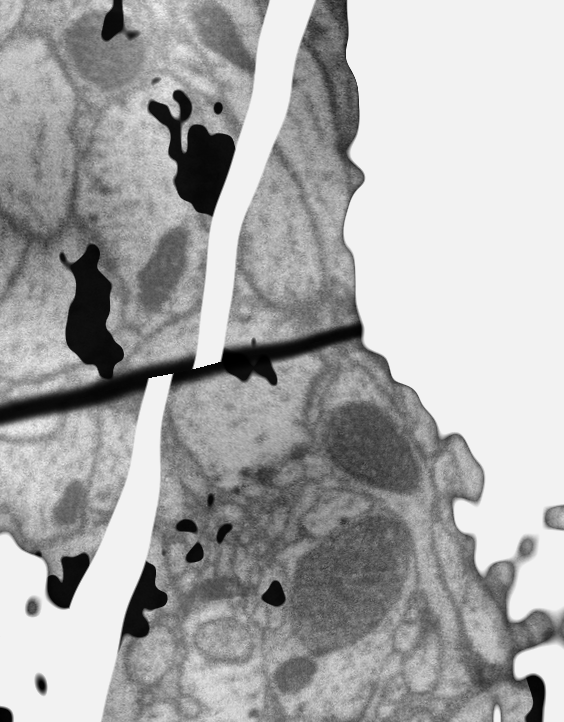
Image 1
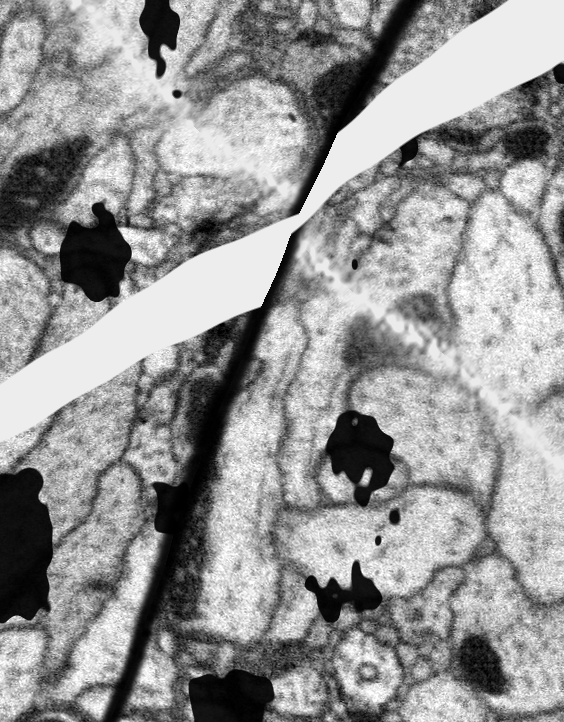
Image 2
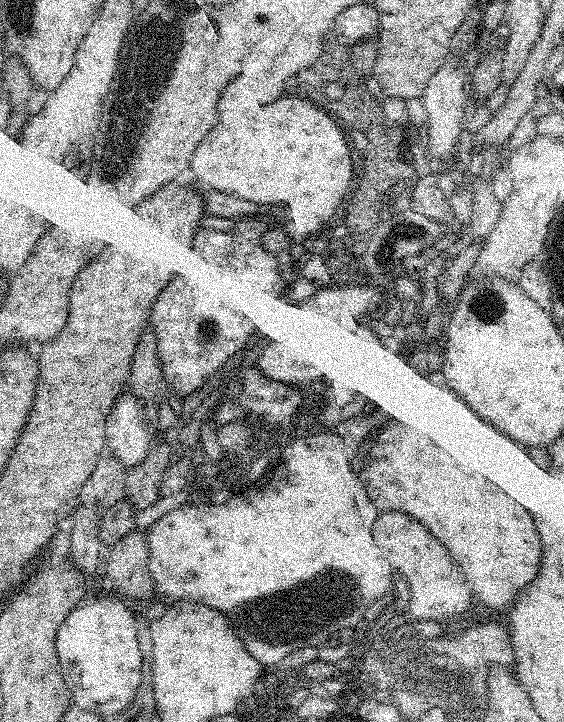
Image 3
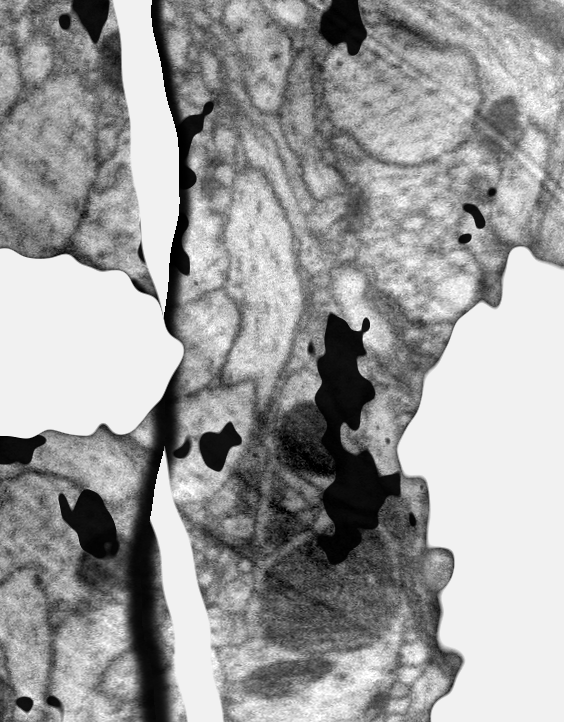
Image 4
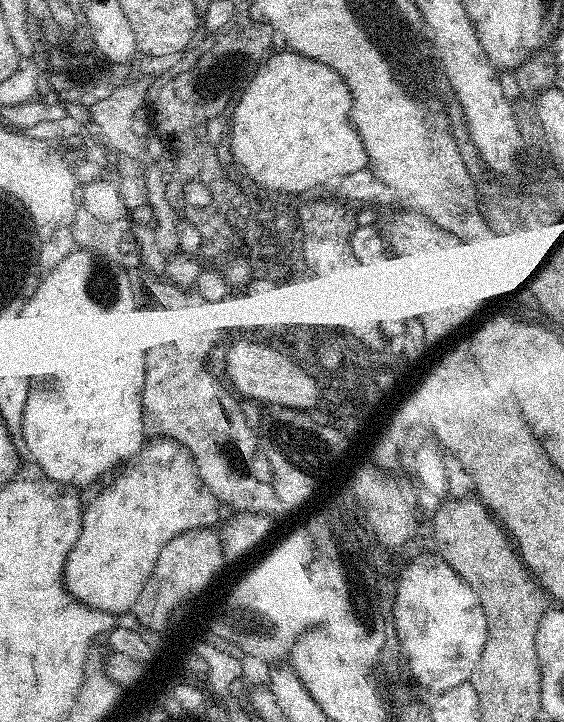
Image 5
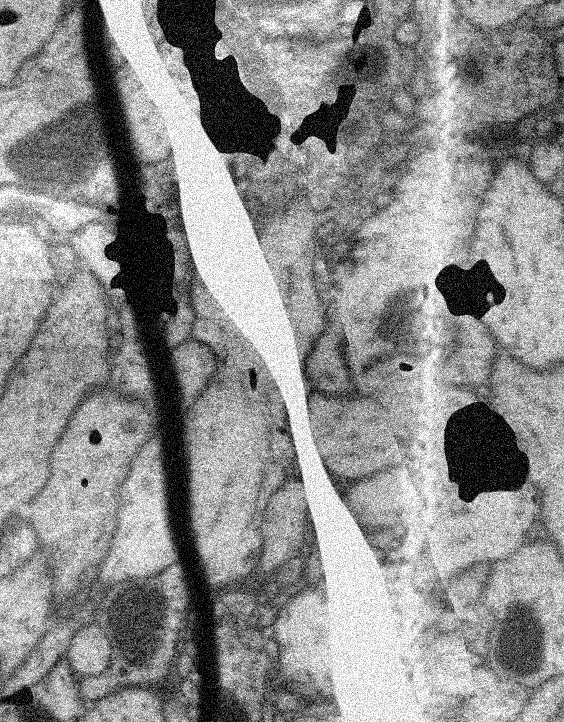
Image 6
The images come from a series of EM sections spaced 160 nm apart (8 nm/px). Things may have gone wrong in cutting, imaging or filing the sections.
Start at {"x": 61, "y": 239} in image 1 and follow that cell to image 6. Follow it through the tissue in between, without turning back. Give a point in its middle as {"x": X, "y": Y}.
{"x": 563, "y": 415}

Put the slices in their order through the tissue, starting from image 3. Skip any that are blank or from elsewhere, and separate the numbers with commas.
3, 5, 2, 6, 4, 1

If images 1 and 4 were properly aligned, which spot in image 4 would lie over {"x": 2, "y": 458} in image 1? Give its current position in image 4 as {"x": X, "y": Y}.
{"x": 39, "y": 486}

